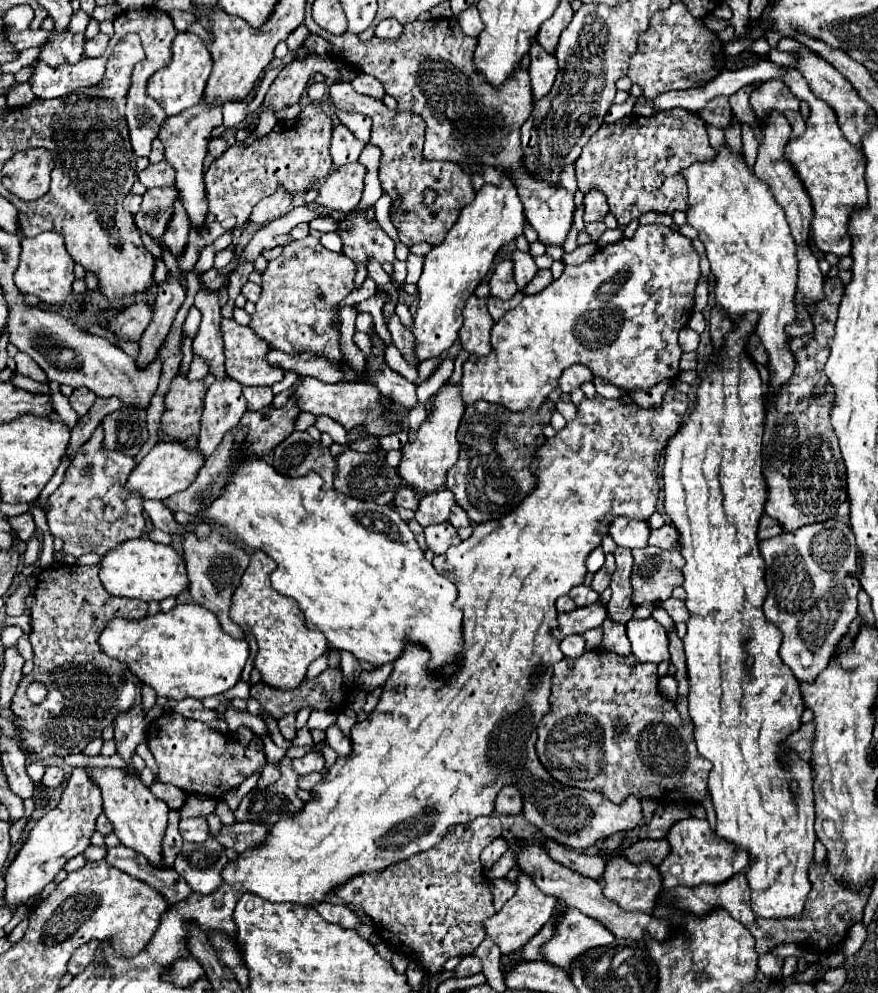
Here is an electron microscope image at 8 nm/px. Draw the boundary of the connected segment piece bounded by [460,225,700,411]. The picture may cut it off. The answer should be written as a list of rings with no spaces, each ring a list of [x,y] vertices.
[[[640,225],[632,239],[622,239],[598,249],[582,265],[564,267],[558,281],[550,283],[536,295],[524,295],[518,307],[504,313],[504,317],[492,327],[494,351],[486,357],[470,355],[464,363],[464,375],[460,381],[464,403],[474,405],[484,399],[508,407],[510,411],[536,409],[558,387],[562,371],[574,363],[584,363],[596,377],[618,385],[626,393],[648,389],[664,379],[676,377],[682,355],[678,331],[690,319],[698,279],[698,253],[692,239],[666,225]]]

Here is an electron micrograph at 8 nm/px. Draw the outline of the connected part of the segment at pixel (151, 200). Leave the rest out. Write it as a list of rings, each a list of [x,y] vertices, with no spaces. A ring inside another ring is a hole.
[[[156,187],[156,189],[148,189],[144,193],[144,201],[140,211],[136,213],[134,221],[136,227],[144,233],[148,233],[150,237],[154,237],[156,241],[162,239],[164,231],[166,231],[166,223],[170,221],[172,215],[172,203],[178,195],[176,187]]]

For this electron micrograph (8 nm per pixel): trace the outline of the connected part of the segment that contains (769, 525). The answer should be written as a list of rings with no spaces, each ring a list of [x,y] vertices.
[[[766,513],[760,517],[760,525],[758,525],[758,539],[768,539],[768,537],[774,537],[774,535],[780,535],[782,529],[778,527],[778,523],[774,523]]]

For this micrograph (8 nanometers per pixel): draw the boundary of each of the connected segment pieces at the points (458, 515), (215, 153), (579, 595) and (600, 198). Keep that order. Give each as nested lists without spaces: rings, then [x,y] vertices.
[[[454,505],[452,511],[450,511],[450,519],[448,519],[456,529],[458,527],[468,527],[470,525],[470,519],[466,515],[466,511],[460,507],[460,505]]]
[[[224,137],[210,139],[210,143],[208,143],[208,153],[210,153],[212,157],[220,157],[226,149],[228,149],[228,145],[226,145],[226,139],[224,139]]]
[[[578,585],[570,591],[570,597],[574,599],[574,603],[578,607],[586,607],[586,605],[592,605],[600,595],[592,589],[592,587],[586,587],[586,585]]]
[[[590,191],[584,197],[584,223],[592,221],[602,221],[608,213],[608,203],[606,197],[600,191]]]

